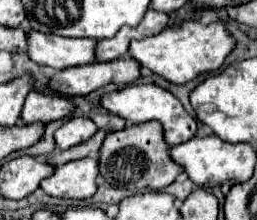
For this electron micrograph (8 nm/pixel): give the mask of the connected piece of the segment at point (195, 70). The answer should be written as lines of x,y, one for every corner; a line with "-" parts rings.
187,19
179,25
169,25
159,35
145,37
141,41
133,41
129,45
129,53
133,59
141,63
141,67
151,69
153,73
165,77
171,83
187,83
203,73
217,71
227,55
237,47
235,37
227,31
223,21
215,21
209,25
203,25
197,19

